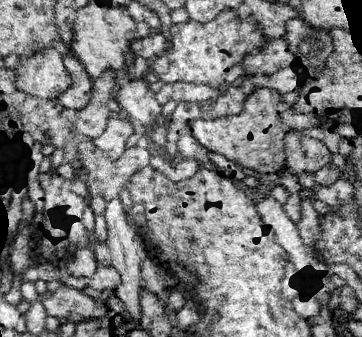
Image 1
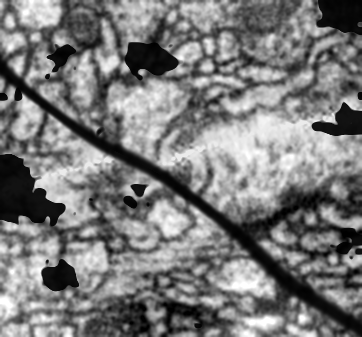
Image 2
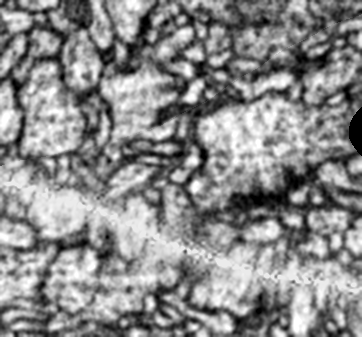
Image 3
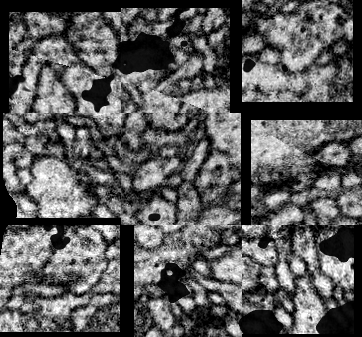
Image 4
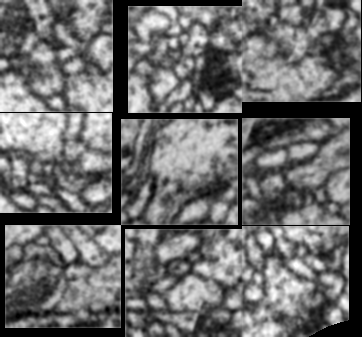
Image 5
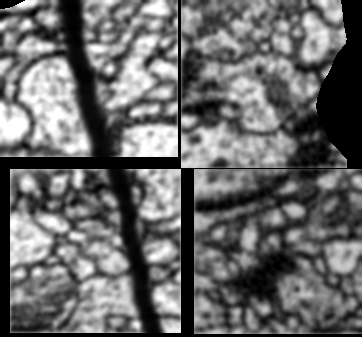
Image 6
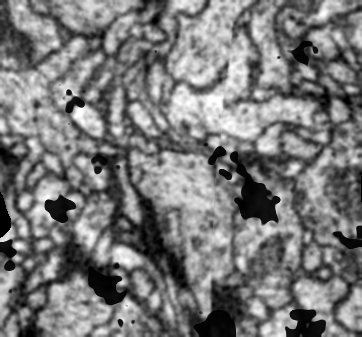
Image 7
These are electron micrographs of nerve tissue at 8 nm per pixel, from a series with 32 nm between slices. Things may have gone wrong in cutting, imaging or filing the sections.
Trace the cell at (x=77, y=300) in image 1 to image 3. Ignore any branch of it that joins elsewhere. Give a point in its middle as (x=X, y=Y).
(x=303, y=321)

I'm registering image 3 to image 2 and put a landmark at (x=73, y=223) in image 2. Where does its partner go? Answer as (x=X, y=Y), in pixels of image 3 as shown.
(x=70, y=229)

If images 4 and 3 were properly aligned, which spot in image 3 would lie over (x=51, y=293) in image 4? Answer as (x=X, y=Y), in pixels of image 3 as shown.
(x=37, y=312)

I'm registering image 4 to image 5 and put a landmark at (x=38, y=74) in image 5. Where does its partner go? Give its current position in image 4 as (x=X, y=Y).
(x=93, y=42)

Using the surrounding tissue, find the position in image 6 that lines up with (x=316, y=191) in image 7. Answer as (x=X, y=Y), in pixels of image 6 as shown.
(x=221, y=35)

